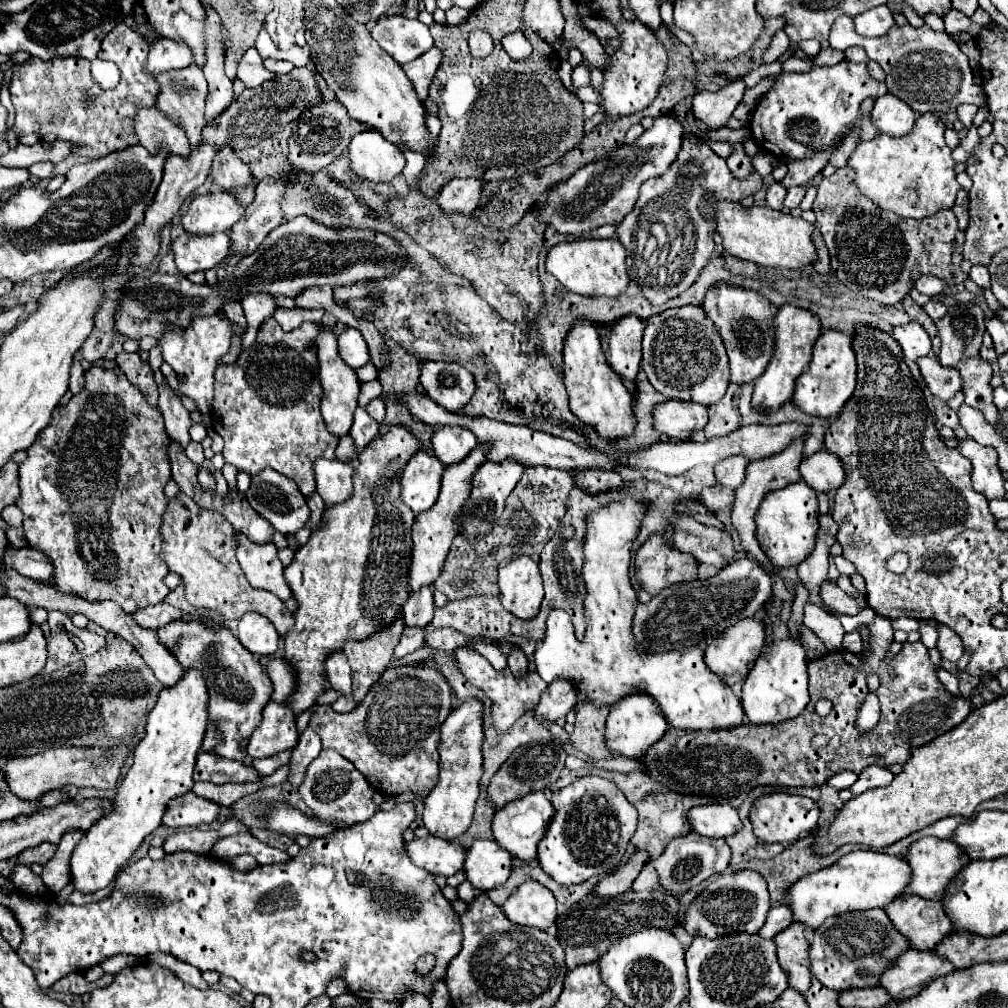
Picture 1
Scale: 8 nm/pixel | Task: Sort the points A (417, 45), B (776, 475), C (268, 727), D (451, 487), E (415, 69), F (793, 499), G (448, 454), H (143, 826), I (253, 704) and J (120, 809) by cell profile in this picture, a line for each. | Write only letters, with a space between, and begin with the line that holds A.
A
B
C
D
E
F
G
H J
I

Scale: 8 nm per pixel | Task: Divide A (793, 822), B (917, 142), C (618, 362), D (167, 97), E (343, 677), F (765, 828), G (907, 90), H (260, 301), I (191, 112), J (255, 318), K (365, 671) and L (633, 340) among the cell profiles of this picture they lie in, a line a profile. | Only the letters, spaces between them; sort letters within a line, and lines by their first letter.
A F
B
C L
D I
E
G
H J
K

